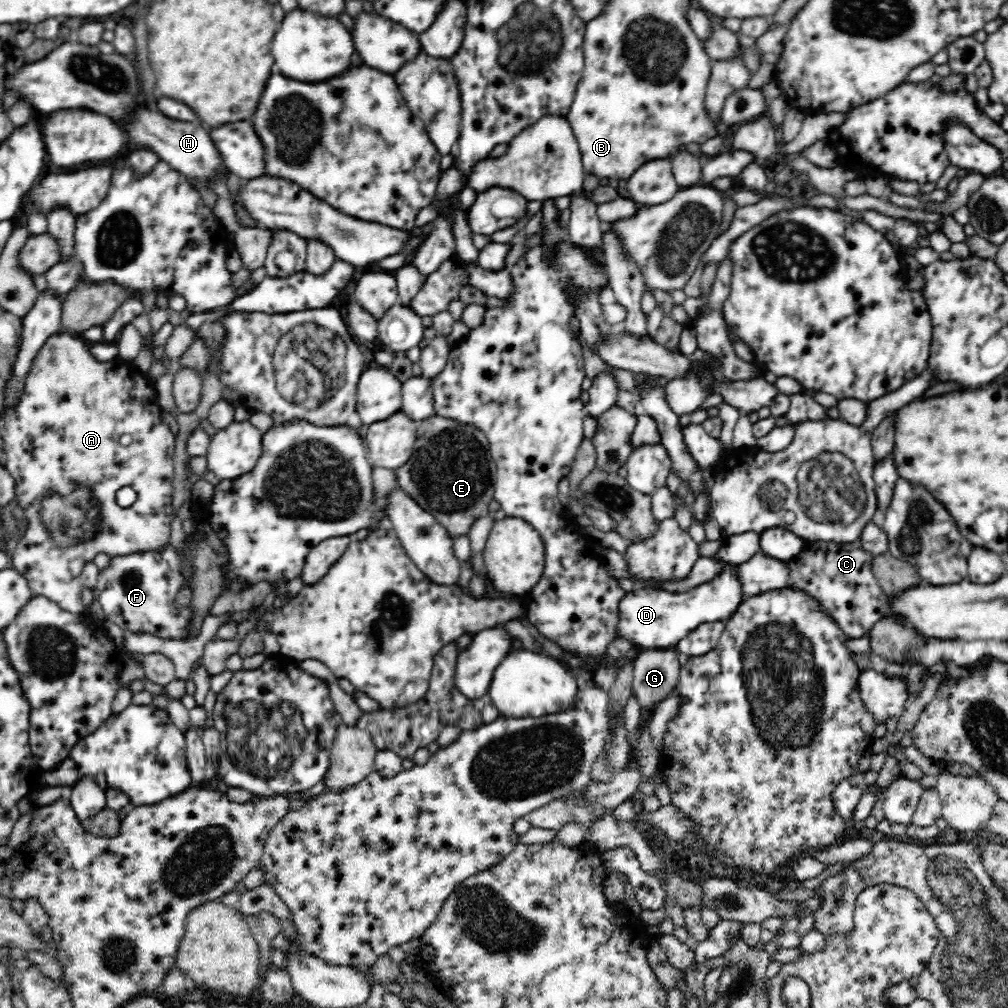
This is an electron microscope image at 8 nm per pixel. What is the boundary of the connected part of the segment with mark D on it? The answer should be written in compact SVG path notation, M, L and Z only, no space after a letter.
M727 563L710 582L704 582L686 593L675 596L650 586L635 587L620 601L617 633L622 638L632 640L640 650L671 649L703 622L724 622L736 612L745 598L737 567L731 563Z

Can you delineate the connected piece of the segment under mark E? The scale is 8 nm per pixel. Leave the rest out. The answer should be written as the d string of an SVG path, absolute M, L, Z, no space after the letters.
M440 415L418 425L410 459L395 469L397 487L432 514L452 538L467 534L475 520L489 514L488 503L493 499L497 468L489 440L476 426Z

